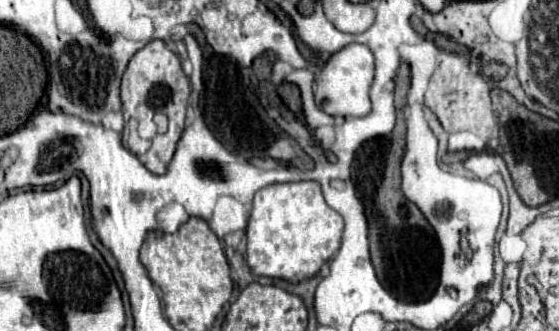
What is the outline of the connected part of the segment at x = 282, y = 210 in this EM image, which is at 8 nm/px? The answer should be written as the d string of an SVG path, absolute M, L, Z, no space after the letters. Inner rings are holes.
M276 183L254 195L246 227L246 261L254 275L300 283L320 271L324 261L338 251L342 237L344 217L326 205L318 183Z

